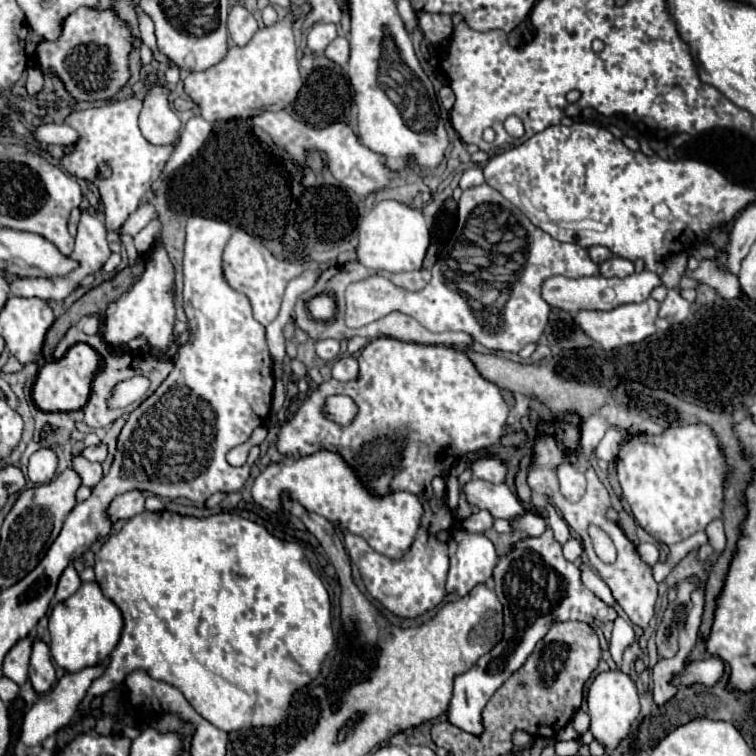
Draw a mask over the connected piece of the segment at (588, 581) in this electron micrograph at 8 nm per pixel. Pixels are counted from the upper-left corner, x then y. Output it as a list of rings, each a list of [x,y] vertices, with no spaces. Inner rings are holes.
[[[581,564],[581,570],[583,570],[583,582],[585,582],[585,586],[595,596],[599,596],[607,606],[615,606],[615,598],[611,596],[611,590],[605,586],[605,582],[601,578],[597,578],[597,576],[591,576],[589,578],[589,566],[587,564]]]

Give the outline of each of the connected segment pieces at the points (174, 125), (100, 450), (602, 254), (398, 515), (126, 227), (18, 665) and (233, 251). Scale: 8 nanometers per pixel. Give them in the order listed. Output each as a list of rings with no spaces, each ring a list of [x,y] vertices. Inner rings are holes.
[[[149,74],[147,96],[139,116],[141,134],[155,146],[169,146],[175,142],[181,122],[175,110],[169,106],[167,92],[161,88],[155,76]]]
[[[97,444],[97,446],[91,446],[91,448],[83,448],[81,456],[87,458],[89,462],[103,462],[107,458],[107,446]]]
[[[591,246],[591,248],[587,248],[587,252],[589,252],[589,258],[591,258],[595,264],[601,264],[603,260],[607,260],[607,258],[613,256],[613,254],[609,252],[609,248],[605,248],[605,246]]]
[[[319,450],[317,454],[303,456],[291,464],[269,464],[267,470],[255,478],[251,488],[253,500],[273,512],[281,506],[281,492],[287,492],[293,500],[303,504],[305,510],[327,518],[333,526],[341,526],[343,530],[349,530],[349,534],[365,538],[373,550],[391,560],[401,560],[409,552],[423,518],[423,504],[415,494],[399,490],[385,494],[385,498],[369,494],[369,490],[357,482],[357,474],[345,466],[341,454],[333,454],[331,450]]]
[[[145,202],[143,206],[139,206],[139,210],[137,210],[135,214],[129,216],[129,220],[123,224],[123,232],[129,234],[129,236],[135,236],[139,230],[143,230],[143,228],[149,224],[149,220],[153,218],[153,214],[155,214],[155,206],[153,206],[151,202]]]
[[[31,634],[21,638],[21,642],[17,642],[3,660],[3,674],[7,678],[11,678],[15,684],[25,684],[27,682],[27,670],[29,670],[33,640],[35,638]]]
[[[237,228],[225,250],[223,250],[223,274],[225,280],[229,282],[229,286],[233,286],[233,290],[237,290],[239,294],[245,294],[249,298],[249,304],[253,308],[253,318],[257,318],[257,322],[261,322],[263,326],[271,324],[277,314],[279,314],[279,306],[281,306],[281,298],[285,292],[285,286],[291,278],[295,278],[297,274],[301,274],[305,268],[315,268],[319,270],[319,264],[309,262],[303,266],[285,262],[285,260],[277,260],[257,236],[247,234],[243,228]]]

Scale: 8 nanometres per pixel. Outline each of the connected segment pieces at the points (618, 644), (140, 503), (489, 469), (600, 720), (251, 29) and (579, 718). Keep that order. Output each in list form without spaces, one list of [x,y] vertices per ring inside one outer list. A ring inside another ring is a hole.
[[[617,616],[613,624],[615,624],[615,626],[613,626],[613,638],[611,638],[609,652],[611,652],[613,660],[615,660],[615,664],[621,664],[623,650],[635,642],[635,632],[633,632],[633,628],[627,624],[627,620],[621,618],[621,616]]]
[[[131,490],[117,496],[109,506],[109,516],[113,522],[129,520],[145,510],[145,494],[141,490]]]
[[[483,456],[475,462],[471,462],[471,472],[477,478],[503,484],[505,476],[507,476],[507,462],[499,460],[497,456]]]
[[[605,670],[595,676],[587,692],[589,716],[591,716],[591,732],[595,740],[599,740],[605,748],[615,748],[621,738],[631,732],[631,724],[639,714],[639,694],[635,682],[629,674],[621,670]]]
[[[235,6],[229,12],[227,30],[229,30],[231,42],[235,46],[247,46],[249,38],[253,38],[253,34],[259,30],[259,26],[257,26],[257,22],[249,10],[245,10],[243,6]]]
[[[579,710],[579,712],[573,716],[573,728],[575,728],[575,732],[577,732],[577,740],[581,742],[583,734],[589,730],[589,716],[587,716],[583,710]]]

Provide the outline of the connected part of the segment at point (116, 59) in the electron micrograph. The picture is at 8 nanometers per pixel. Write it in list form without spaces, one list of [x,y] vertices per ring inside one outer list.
[[[77,8],[61,24],[61,34],[53,42],[41,40],[35,48],[37,64],[43,72],[55,74],[65,90],[77,102],[101,102],[111,100],[129,82],[129,54],[133,52],[133,32],[125,20],[119,18],[117,10]]]

